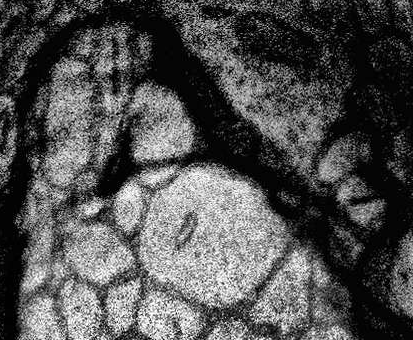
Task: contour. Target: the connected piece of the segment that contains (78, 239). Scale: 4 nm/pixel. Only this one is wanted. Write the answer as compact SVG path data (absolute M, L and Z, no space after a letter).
M78 220L69 230L64 230L59 249L63 254L63 265L70 269L72 280L91 283L91 287L104 291L112 284L128 281L138 272L137 251L130 238L119 235L107 220Z

